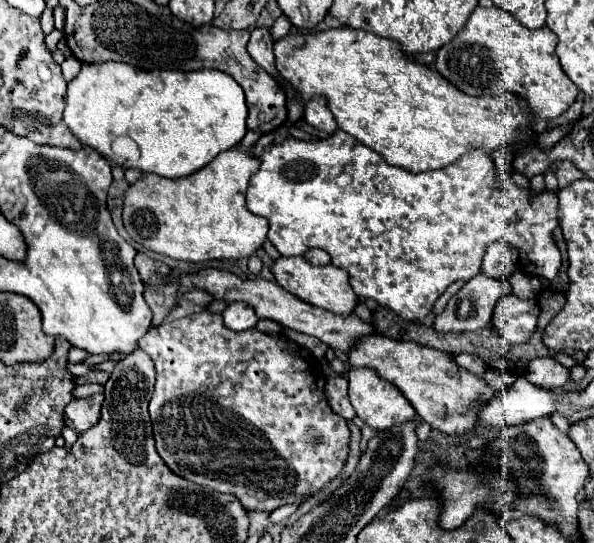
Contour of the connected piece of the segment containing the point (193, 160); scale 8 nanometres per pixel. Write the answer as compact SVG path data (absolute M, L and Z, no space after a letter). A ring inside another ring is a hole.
M122 62L82 64L78 76L68 84L64 120L74 136L94 148L106 160L114 160L112 142L118 136L130 136L138 148L140 158L130 164L142 172L152 172L164 178L186 178L204 166L208 166L220 152L234 148L248 132L246 128L246 100L240 86L224 72L200 70L200 72L172 72L172 70L136 70Z

